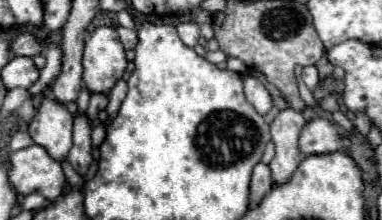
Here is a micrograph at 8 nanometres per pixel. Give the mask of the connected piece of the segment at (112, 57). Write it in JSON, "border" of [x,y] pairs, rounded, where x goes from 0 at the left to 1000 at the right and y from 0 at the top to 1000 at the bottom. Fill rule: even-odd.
{"border":[[[254,123],[223,186],[217,377],[238,423],[285,423],[327,332],[332,268],[296,123]]]}

